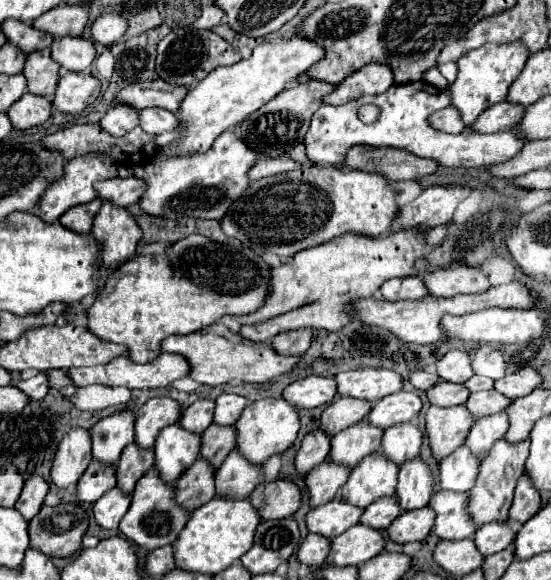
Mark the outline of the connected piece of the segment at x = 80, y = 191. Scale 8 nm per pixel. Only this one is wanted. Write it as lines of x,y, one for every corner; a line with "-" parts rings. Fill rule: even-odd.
100,152
100,154
90,154
90,156
80,156
76,160
70,160
66,164
66,172
60,180
56,180
56,184
52,184
52,188
48,188
48,192
44,192
44,200
40,200
40,218
48,220
48,222
56,222
68,208
78,206
78,204
88,204
94,198
98,198
98,192
94,188
94,182
100,180
108,180
108,178
116,178
118,176
118,166
116,162
110,158
110,154

